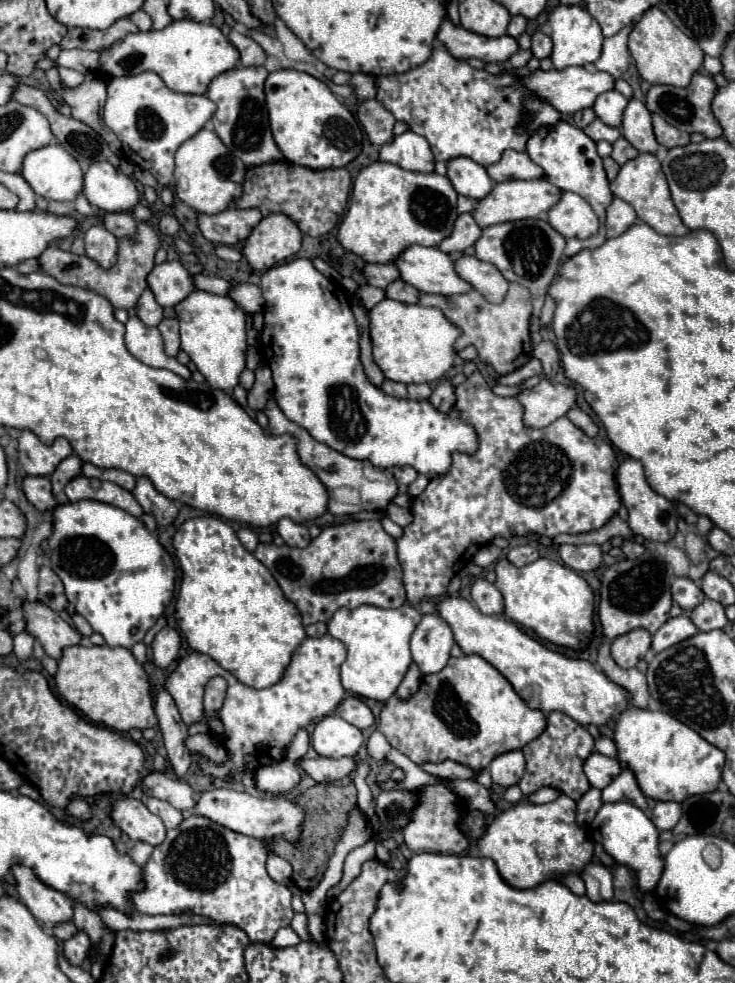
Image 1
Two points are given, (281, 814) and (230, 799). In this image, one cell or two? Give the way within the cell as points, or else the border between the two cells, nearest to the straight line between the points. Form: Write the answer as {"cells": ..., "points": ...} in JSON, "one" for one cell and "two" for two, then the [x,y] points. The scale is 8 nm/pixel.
{"cells":"one","points":[[256,813]]}

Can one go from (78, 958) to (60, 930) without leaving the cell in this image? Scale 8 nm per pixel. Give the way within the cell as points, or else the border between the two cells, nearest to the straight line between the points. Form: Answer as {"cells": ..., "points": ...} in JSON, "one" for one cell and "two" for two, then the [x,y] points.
{"cells":"two","points":[[62,944],[65,941],[68,941],[71,937],[73,937],[74,934],[77,934],[78,930]]}

